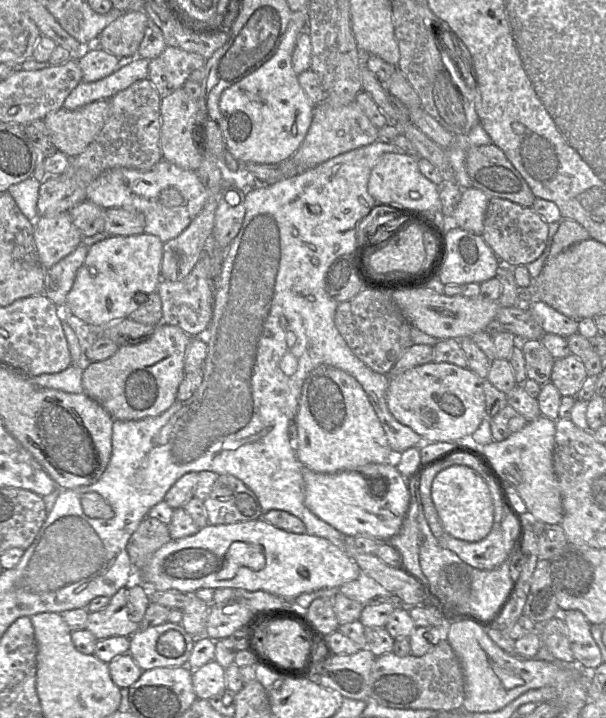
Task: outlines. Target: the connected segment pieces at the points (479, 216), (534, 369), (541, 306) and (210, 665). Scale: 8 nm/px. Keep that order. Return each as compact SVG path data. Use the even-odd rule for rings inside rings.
M474 187L462 189L460 201L451 216L451 225L482 234L488 202L489 197L483 191Z
M524 340L521 342L526 362L527 378L540 385L550 382L554 357L540 340Z
M544 302L530 304L529 311L544 333L557 334L566 338L578 332L579 321L556 311Z
M212 660L193 670L192 683L198 699L210 699L226 689L225 669Z

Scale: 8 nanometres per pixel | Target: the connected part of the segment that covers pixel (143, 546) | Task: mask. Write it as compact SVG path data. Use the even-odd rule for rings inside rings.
M147 515L129 538L126 547L134 571L141 572L153 554L170 540L168 525Z

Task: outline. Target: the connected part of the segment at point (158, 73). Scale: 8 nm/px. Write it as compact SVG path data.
M167 46L164 51L149 62L148 79L161 98L165 98L188 80L190 73L204 67L205 59L197 53Z

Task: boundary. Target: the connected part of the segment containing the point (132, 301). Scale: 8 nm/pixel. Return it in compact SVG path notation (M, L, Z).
M142 233L109 236L90 246L67 295L64 305L67 312L101 329L128 318L135 306L146 301L147 294L157 291L163 245L157 236Z

